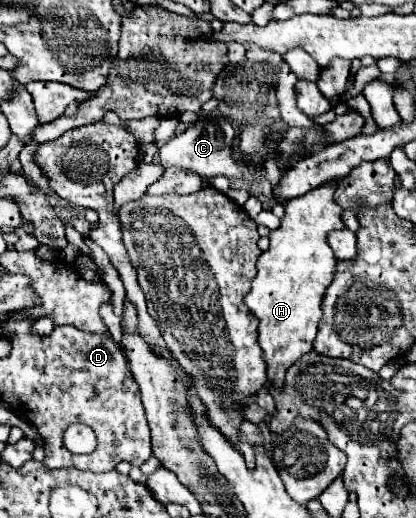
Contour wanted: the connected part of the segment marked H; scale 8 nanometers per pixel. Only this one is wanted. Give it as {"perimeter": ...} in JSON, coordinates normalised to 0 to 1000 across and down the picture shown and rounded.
{"perimeter":[[[788,349],[788,357],[769,357],[688,392],[678,431],[649,450],[649,481],[625,492],[615,508],[620,531],[587,577],[606,608],[625,620],[620,658],[644,701],[644,736],[668,751],[683,739],[688,712],[755,666],[764,620],[774,616],[774,573],[813,512],[784,465],[793,446],[832,442],[822,400],[803,388],[803,357],[813,349]]]}

